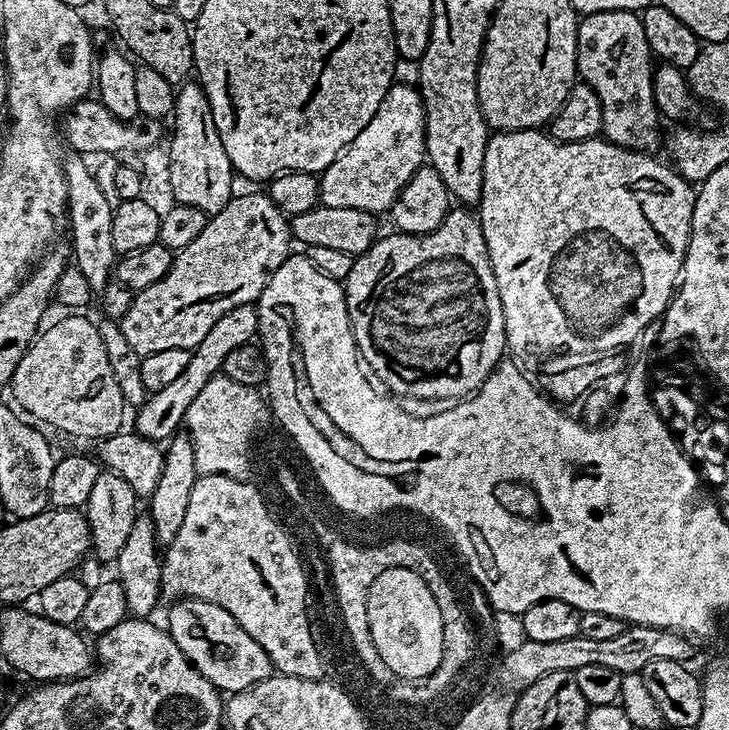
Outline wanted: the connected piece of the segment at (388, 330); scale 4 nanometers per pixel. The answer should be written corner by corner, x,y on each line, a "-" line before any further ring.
453,207
449,211
448,217
442,222
442,226
425,236
411,236
405,232
398,231
393,231
391,233
392,236
384,237
383,235
380,239
377,239
376,243
372,244
370,250
366,250
361,256
353,259
350,274
342,282
344,301
348,307
348,317
352,323
352,333
356,339
356,350
360,354
361,361
370,369
371,375
393,397
404,398
400,396
409,396
412,400
459,402
475,394
486,383
489,376
496,371
501,361
505,359
504,348
506,349
508,344
508,335
504,329
502,298
498,294
498,282
492,273
490,254
486,246
486,238
480,229
479,219
473,213
471,216
468,212
471,211
467,207

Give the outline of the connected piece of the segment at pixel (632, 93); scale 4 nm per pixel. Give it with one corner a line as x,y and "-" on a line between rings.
594,12
585,15
583,19
576,25
576,70
579,79
585,84
589,84
594,90
594,94
598,94
598,102
602,102
602,126
604,127
602,136
603,139
609,140
612,144
617,144
623,148
634,148
638,152
647,152
649,154
655,153
656,147
661,147
662,136
660,140
660,119
662,120
662,113
656,107
654,100
654,86
652,85
652,73
654,71
654,57
650,46
646,42
646,34
642,34
642,22
636,12

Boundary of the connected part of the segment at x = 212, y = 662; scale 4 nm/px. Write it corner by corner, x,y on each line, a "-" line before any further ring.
187,598
177,599
173,604
176,605
168,612
166,630
174,638
178,650
182,650
188,661
221,693
241,692
274,675
266,650
262,650
222,606

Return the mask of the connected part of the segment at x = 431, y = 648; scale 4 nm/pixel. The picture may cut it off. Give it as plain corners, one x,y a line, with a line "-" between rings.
387,568
368,591
368,625
380,662
404,682
426,679
442,662
442,612
434,594
412,568

